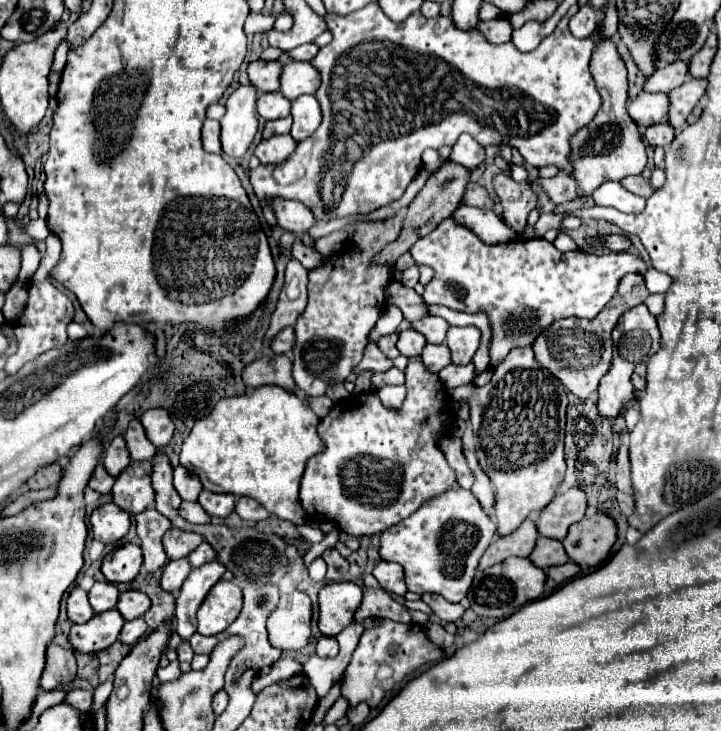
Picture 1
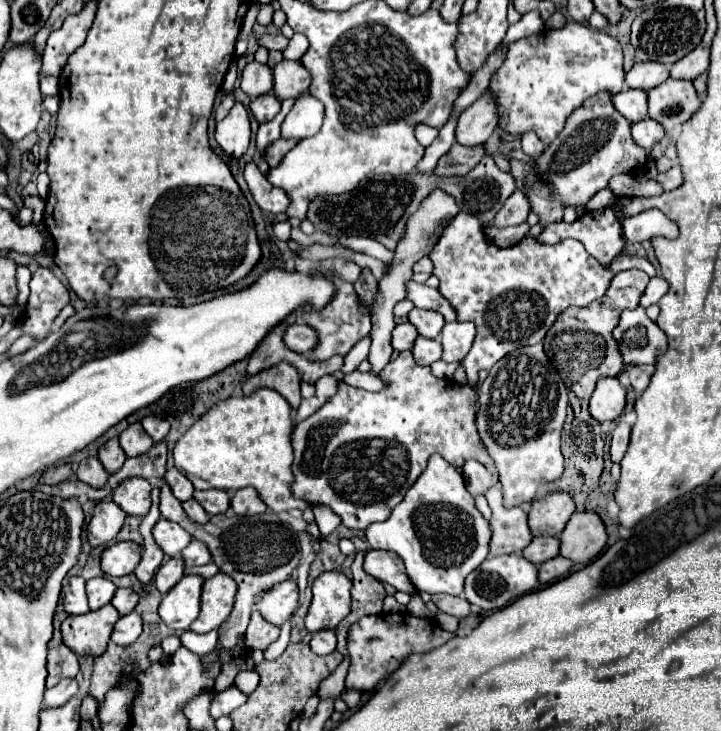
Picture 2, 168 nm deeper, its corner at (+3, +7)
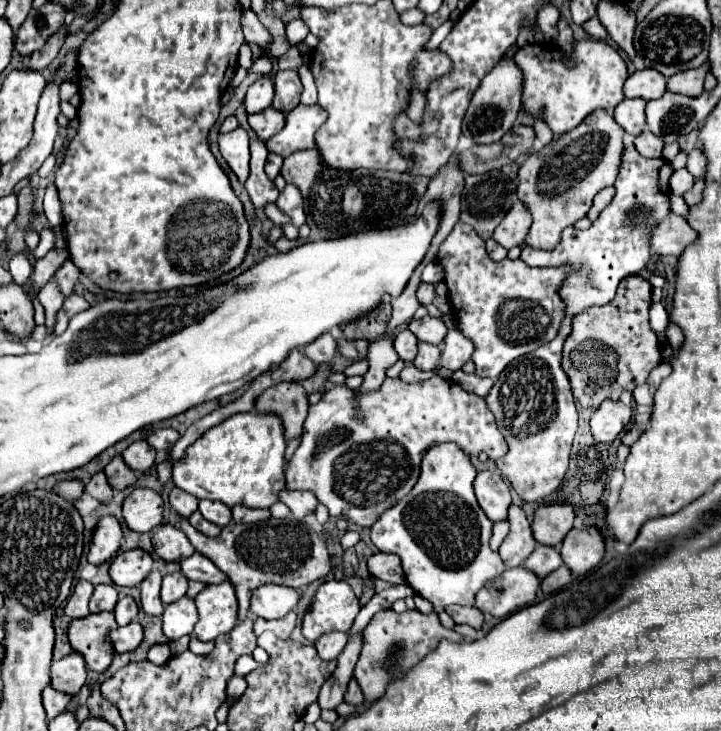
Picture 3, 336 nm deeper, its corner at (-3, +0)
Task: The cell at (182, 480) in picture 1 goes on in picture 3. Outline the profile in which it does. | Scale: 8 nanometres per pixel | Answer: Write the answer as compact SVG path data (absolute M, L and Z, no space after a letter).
M172 488L170 492L170 506L174 512L182 514L182 516L190 516L192 512L198 510L198 498L194 498L192 494L180 490L180 488Z

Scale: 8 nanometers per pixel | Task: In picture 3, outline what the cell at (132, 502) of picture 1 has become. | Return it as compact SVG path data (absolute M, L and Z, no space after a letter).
M136 488L124 500L122 512L134 532L150 532L162 522L162 498L152 488Z

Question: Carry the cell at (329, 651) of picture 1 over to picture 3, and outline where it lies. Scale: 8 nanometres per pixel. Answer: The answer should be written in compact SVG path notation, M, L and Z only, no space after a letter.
M328 632L328 634L320 636L320 640L316 642L318 656L322 660L336 660L338 654L344 650L346 642L348 642L348 634L344 634L344 632Z

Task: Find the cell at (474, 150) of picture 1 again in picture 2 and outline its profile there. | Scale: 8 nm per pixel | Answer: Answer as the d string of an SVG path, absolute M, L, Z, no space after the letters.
M486 91L460 115L456 127L456 141L468 147L480 145L492 135L496 125L498 125L496 95Z

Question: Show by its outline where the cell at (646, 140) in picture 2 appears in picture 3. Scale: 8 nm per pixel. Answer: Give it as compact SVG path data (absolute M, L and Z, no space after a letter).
M644 130L642 134L636 136L634 146L636 146L636 150L638 150L642 156L646 156L646 158L660 158L662 148L664 148L664 142L662 142L662 138L658 138L656 134L650 134L650 130Z

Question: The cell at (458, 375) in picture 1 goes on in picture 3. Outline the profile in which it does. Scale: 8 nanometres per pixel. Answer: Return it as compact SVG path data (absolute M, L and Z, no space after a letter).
M406 366L406 368L400 372L400 378L402 378L404 382L422 382L422 380L432 378L432 376L436 376L434 370L432 370L432 372L420 372L420 370L416 370L414 366Z

